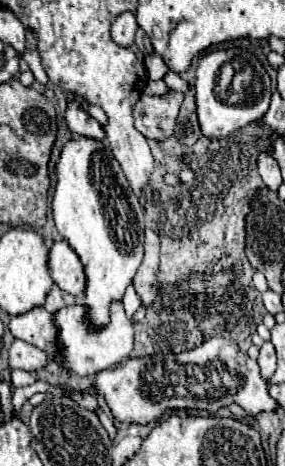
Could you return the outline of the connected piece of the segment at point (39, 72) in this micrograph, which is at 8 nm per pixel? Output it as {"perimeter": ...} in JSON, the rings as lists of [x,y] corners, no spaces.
{"perimeter":[[[27,30],[27,52],[23,54],[23,60],[29,64],[29,68],[33,70],[37,82],[41,84],[49,84],[49,78],[39,62],[39,54],[37,54],[37,40],[35,40],[35,34],[31,30]]]}

